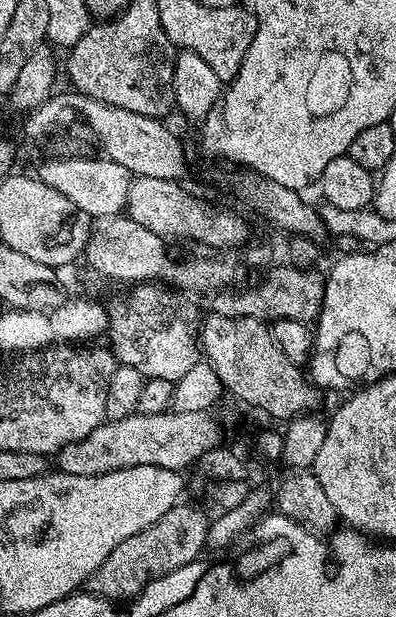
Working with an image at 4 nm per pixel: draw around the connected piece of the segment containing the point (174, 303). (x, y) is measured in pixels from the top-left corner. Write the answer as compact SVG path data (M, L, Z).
M133 284L126 290L126 294L107 302L107 338L112 357L120 365L135 368L142 379L158 378L175 384L199 360L196 308L184 293L161 284Z

